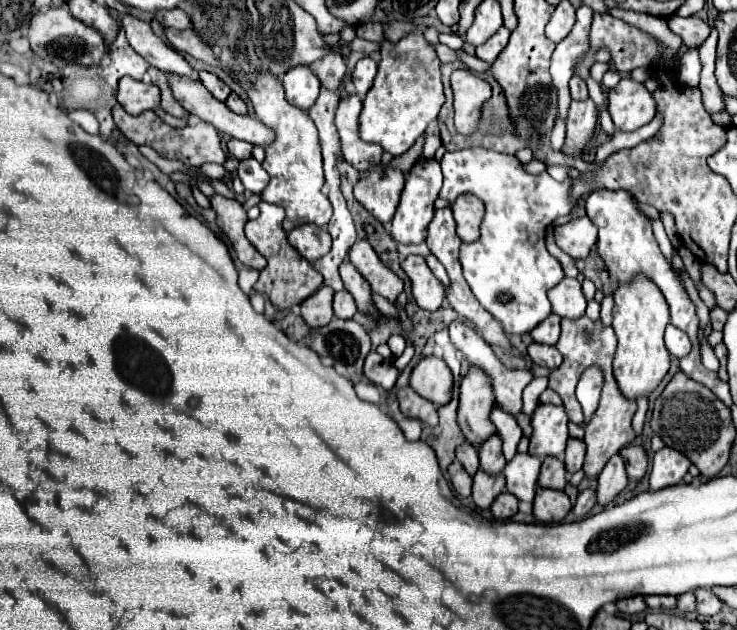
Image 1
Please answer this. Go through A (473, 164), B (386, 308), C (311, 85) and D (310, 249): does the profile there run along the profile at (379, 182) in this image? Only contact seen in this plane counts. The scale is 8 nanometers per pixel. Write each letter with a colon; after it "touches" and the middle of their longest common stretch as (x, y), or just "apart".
A: apart
B: apart
C: apart
D: apart

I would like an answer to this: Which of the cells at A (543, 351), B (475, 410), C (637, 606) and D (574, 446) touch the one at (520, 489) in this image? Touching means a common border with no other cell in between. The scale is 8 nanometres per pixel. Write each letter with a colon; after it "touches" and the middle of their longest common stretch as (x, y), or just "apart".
A: apart
B: apart
C: apart
D: apart

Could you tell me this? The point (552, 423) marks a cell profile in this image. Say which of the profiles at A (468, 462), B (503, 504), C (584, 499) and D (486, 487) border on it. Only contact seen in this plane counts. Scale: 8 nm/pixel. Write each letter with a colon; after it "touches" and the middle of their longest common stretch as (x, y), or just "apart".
A: apart
B: apart
C: apart
D: apart

